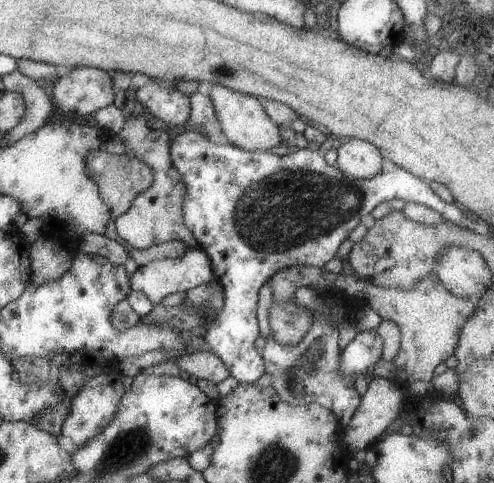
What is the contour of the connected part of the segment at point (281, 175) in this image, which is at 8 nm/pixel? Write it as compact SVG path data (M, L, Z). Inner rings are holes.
M185 131L175 136L170 142L169 152L171 164L179 172L185 188L181 220L209 258L211 274L223 288L223 308L211 320L203 335L205 350L213 352L227 366L229 376L238 383L253 383L265 374L263 360L253 347L255 338L259 336L256 302L261 285L275 272L295 265L323 267L335 256L339 244L360 223L359 220L377 204L391 199L429 207L443 216L443 221L459 228L471 227L467 217L454 203L441 200L424 179L399 167L387 172L379 171L373 178L357 180L337 167L328 166L317 151L297 149L284 156L268 151L247 151L223 140L213 143L196 131Z

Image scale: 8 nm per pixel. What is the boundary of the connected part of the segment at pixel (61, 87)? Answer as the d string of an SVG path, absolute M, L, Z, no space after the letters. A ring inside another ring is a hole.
M72 68L47 88L61 112L74 112L76 116L87 116L114 101L111 74L95 68Z

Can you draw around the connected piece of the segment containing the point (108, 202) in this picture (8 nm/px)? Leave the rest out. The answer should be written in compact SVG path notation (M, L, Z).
M91 150L87 160L85 160L85 174L88 178L95 182L98 188L99 200L110 210L111 218L107 226L105 226L105 235L107 238L119 240L117 232L115 232L115 220L119 216L123 216L131 206L131 200L140 192L145 192L149 186L153 184L153 172L151 168L137 158L125 156L125 154L111 154L104 150Z

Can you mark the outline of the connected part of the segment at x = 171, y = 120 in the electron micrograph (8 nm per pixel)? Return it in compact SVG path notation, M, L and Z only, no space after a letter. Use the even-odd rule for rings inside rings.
M149 79L136 89L136 97L157 120L169 124L171 128L182 126L188 120L189 97L171 84Z

